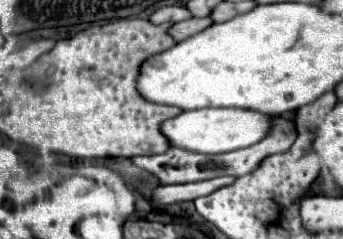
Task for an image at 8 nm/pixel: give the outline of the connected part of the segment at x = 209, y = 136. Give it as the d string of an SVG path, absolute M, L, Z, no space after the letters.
M197 109L197 111L183 111L181 115L167 119L161 127L163 135L169 139L171 147L183 147L187 151L199 153L227 153L235 149L249 147L261 141L269 129L269 115L261 115L255 111L245 109Z

